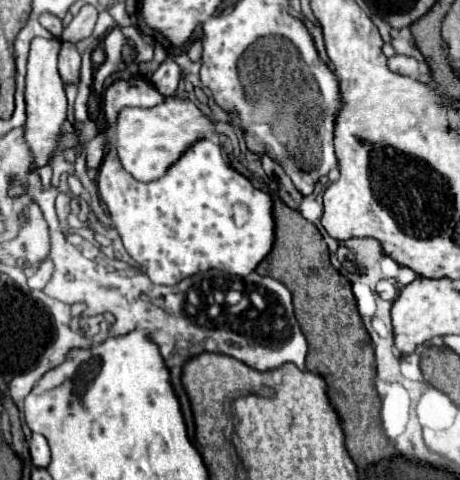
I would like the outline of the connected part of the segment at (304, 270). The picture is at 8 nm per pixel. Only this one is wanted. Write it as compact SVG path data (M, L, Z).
M278 196L274 198L274 218L276 218L276 244L274 250L268 254L268 258L258 266L256 272L272 276L280 280L294 296L296 306L296 318L298 324L308 340L308 356L306 356L306 368L314 374L320 374L328 384L328 396L332 406L336 408L342 428L346 432L346 448L354 462L374 462L374 458L386 458L386 454L396 454L394 446L390 446L382 422L380 422L380 396L374 390L374 346L370 340L370 334L366 332L362 318L358 314L356 298L352 294L352 284L346 276L338 274L334 266L330 266L330 254L328 246L320 234L320 230L308 222L298 210L290 210Z

